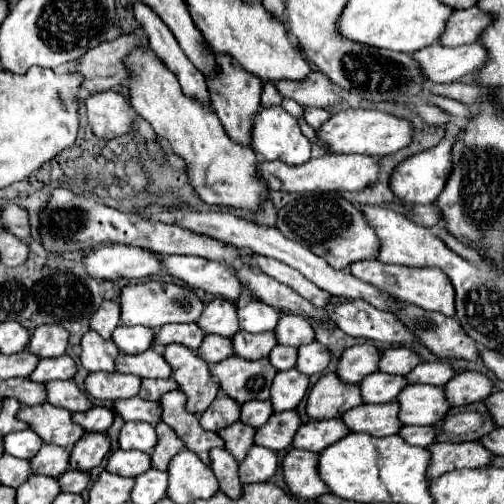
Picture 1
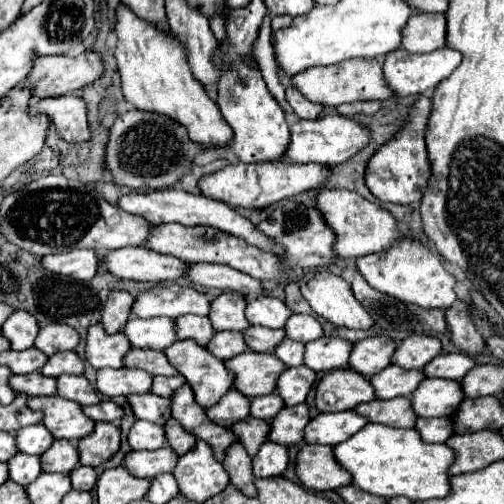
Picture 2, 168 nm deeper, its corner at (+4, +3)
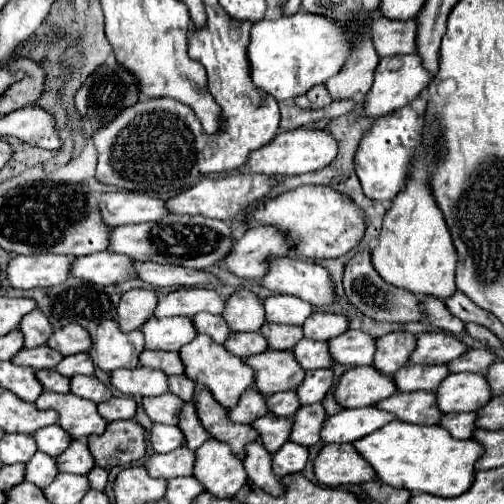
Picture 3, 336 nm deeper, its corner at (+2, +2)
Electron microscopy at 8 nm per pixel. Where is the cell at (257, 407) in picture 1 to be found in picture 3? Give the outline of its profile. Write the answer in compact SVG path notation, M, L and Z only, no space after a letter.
M289 390L289 392L277 392L269 398L269 410L275 416L293 416L297 410L301 408L301 402L297 398L297 392Z

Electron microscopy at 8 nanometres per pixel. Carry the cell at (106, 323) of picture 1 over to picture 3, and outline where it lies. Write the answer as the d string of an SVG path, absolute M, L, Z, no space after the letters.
M133 288L125 292L117 308L117 322L123 328L123 332L139 330L153 316L157 300L159 296L155 290Z

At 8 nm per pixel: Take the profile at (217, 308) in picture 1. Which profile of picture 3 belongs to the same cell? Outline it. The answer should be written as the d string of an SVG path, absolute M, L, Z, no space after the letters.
M241 288L227 300L223 318L233 332L255 332L265 324L263 300L251 290Z

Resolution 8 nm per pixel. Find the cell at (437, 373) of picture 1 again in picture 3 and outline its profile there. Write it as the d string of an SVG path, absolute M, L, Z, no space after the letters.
M473 348L467 350L463 356L451 360L451 372L487 372L487 368L495 362L495 352L489 348Z

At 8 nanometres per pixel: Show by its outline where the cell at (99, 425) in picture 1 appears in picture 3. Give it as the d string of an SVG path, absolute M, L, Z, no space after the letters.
M113 396L111 400L101 402L97 408L105 420L113 422L113 420L121 420L121 418L133 418L135 410L137 410L137 402L135 402L135 398L129 398L129 396Z

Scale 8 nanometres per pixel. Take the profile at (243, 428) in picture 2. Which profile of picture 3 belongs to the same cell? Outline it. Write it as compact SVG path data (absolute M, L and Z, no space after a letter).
M267 414L267 416L257 418L251 426L255 426L255 430L261 432L259 436L261 436L263 446L269 452L275 454L289 440L289 434L291 434L291 428L293 428L293 420Z

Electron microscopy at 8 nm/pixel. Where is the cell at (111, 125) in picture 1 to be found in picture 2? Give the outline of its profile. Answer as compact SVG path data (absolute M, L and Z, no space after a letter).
M79 93L37 99L31 105L31 113L37 111L49 115L51 125L57 127L59 135L65 141L77 143L91 139L91 127L87 123L87 103Z

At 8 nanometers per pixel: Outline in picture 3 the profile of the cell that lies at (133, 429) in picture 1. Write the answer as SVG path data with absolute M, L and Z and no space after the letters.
M153 424L151 430L151 444L155 452L171 452L185 444L185 436L179 426L167 426L167 424Z

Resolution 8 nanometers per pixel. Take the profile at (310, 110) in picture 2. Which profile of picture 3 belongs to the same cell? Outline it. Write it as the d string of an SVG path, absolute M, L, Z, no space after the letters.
M325 84L311 88L303 96L299 96L299 100L295 100L295 104L301 106L301 108L325 108L331 102L333 102L333 98L331 98L331 94L329 94Z

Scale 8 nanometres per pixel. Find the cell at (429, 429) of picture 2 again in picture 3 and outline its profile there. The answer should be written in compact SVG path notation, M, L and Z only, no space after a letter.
M467 412L467 414L445 414L441 418L441 426L447 428L451 432L451 436L459 438L459 440L467 440L473 436L473 432L477 430L475 426L477 420L477 412Z

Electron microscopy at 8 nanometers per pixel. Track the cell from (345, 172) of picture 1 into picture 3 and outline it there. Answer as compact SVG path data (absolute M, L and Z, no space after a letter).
M239 172L239 174L231 174L225 178L203 178L201 182L197 182L193 188L183 190L181 194L173 196L167 200L165 208L171 214L199 214L203 218L217 218L217 220L233 220L237 218L249 204L261 200L265 194L269 194L269 190L277 184L275 178L271 176L263 176L263 174L249 174L249 172Z

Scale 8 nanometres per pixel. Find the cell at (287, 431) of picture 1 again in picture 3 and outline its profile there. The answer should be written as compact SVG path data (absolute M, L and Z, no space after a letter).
M311 404L311 406L299 408L299 414L293 416L295 432L291 432L291 440L303 446L317 444L321 440L319 432L325 420L327 420L327 414L323 404Z

